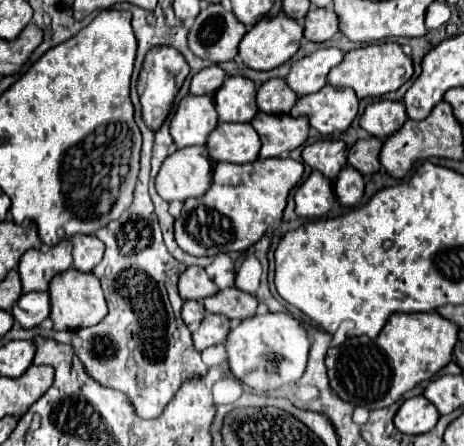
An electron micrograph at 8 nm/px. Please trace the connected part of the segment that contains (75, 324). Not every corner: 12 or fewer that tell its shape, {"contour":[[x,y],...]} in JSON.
{"contour":[[68,268],[48,288],[54,330],[106,316],[100,280]]}

